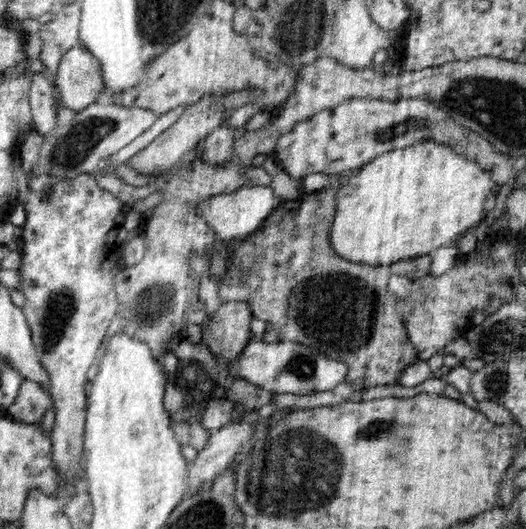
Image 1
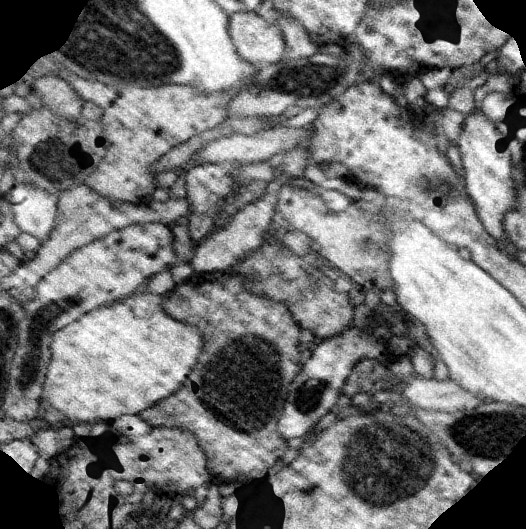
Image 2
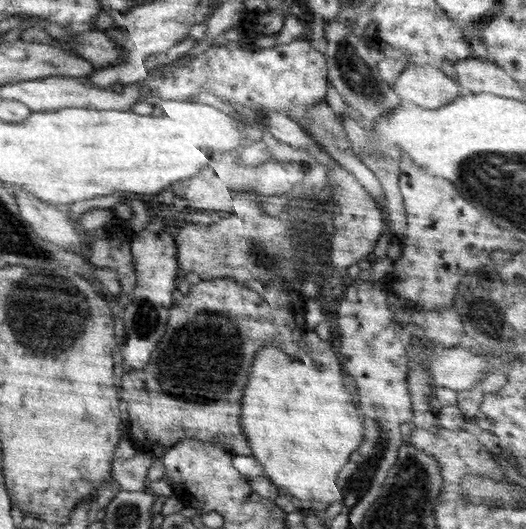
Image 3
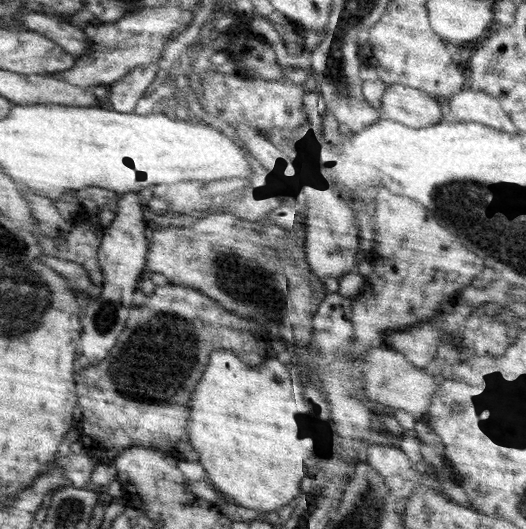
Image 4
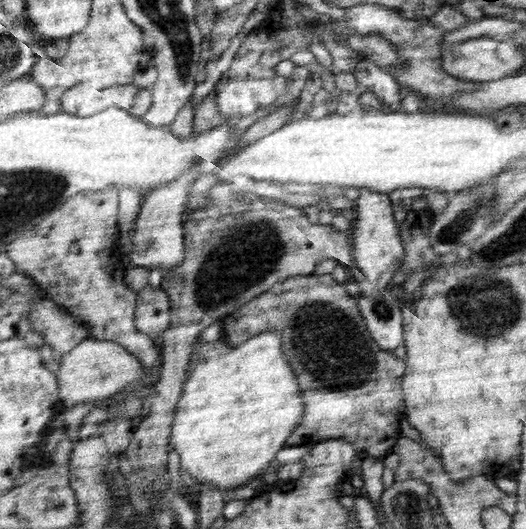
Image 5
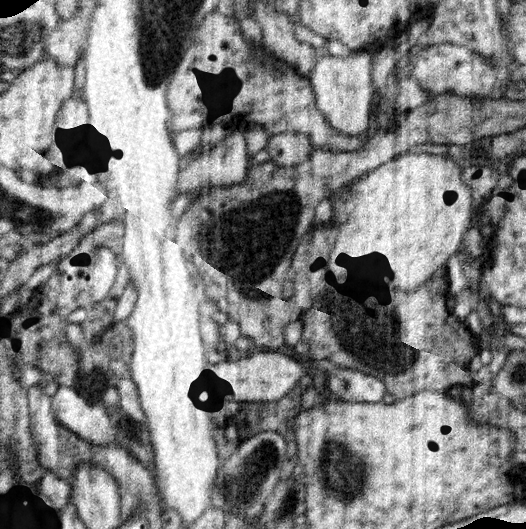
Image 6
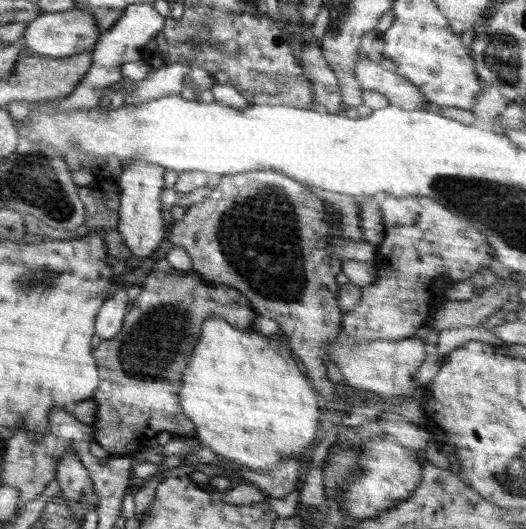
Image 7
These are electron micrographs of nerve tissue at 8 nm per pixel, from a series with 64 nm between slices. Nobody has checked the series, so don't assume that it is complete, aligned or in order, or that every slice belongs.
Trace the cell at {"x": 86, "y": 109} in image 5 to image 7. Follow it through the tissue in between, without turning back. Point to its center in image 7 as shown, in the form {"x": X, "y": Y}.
{"x": 401, "y": 92}

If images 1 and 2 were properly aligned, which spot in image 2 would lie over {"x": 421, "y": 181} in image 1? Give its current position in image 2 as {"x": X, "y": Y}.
{"x": 86, "y": 354}

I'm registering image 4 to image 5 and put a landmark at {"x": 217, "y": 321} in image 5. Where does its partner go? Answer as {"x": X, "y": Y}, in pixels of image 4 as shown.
{"x": 265, "y": 339}

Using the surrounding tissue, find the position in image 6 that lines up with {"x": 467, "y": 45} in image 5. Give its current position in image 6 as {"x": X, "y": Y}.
{"x": 82, "y": 496}

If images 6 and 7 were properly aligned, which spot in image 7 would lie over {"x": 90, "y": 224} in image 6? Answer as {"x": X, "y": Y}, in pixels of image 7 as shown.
{"x": 321, "y": 79}

